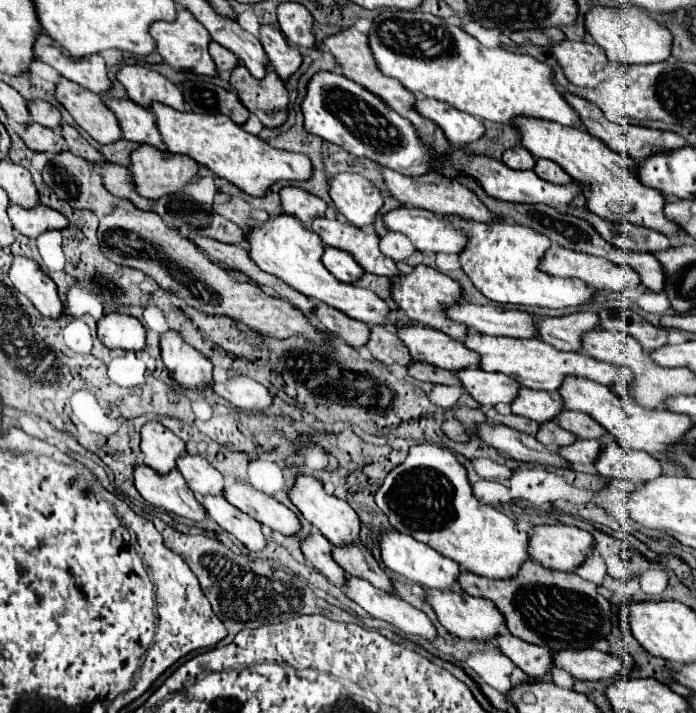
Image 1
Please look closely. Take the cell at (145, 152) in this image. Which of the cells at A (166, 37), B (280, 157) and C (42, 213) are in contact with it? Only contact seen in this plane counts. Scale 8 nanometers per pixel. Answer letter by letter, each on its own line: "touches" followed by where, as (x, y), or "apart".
A: apart
B: touches (186, 156)
C: apart

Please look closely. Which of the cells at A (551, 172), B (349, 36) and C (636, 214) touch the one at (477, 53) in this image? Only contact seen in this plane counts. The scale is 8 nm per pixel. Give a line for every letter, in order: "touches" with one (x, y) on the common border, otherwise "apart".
A: apart
B: touches (387, 74)
C: touches (552, 121)

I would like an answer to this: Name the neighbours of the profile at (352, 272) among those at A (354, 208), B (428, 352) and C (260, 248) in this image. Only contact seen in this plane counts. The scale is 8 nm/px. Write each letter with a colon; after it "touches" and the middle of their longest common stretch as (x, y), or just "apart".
A: apart
B: apart
C: touches (331, 272)

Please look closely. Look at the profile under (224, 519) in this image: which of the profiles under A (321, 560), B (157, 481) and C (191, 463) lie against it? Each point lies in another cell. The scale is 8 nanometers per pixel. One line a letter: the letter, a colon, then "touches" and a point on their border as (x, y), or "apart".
A: apart
B: touches (203, 509)
C: touches (211, 494)

